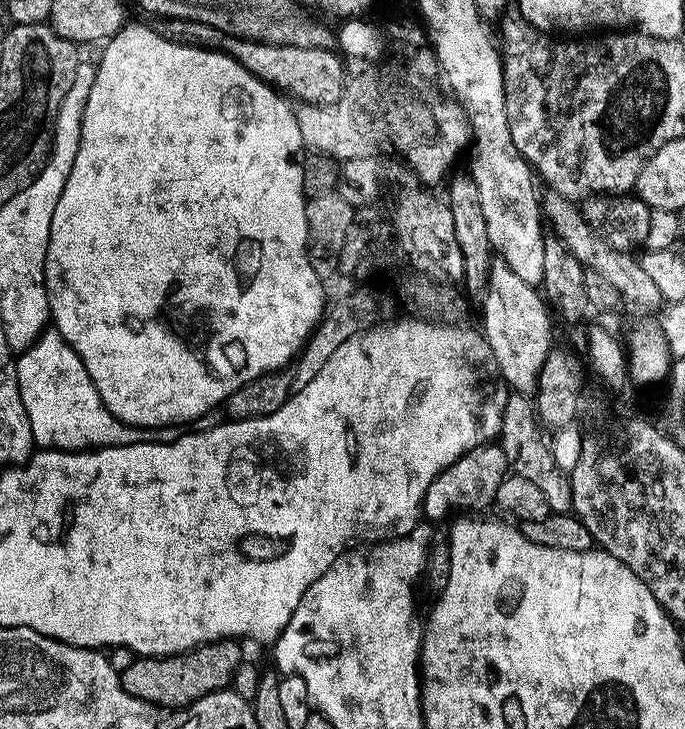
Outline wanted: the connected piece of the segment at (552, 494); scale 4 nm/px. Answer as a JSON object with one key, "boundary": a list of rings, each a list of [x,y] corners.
{"boundary":[[[511,393],[504,407],[503,425],[500,428],[498,442],[506,454],[511,473],[521,480],[528,481],[541,490],[547,499],[548,509],[554,514],[567,513],[572,507],[572,487],[569,477],[554,468],[556,459],[549,445],[540,440],[538,420],[533,401],[523,393]]]}

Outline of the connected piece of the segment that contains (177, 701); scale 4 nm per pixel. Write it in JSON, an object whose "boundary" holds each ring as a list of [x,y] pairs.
{"boundary":[[[235,639],[212,640],[208,644],[200,644],[188,652],[178,652],[175,656],[141,656],[132,658],[120,672],[120,681],[126,690],[134,698],[142,698],[148,704],[163,710],[179,710],[193,704],[198,698],[206,698],[206,694],[214,694],[218,690],[229,687],[236,673],[237,666],[242,662],[240,648]]]}

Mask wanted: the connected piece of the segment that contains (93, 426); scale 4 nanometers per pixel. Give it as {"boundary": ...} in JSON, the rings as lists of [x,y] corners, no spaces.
{"boundary":[[[55,330],[45,331],[15,357],[18,390],[30,418],[33,441],[41,449],[82,452],[147,441],[149,429],[124,424],[102,402],[82,358]]]}

